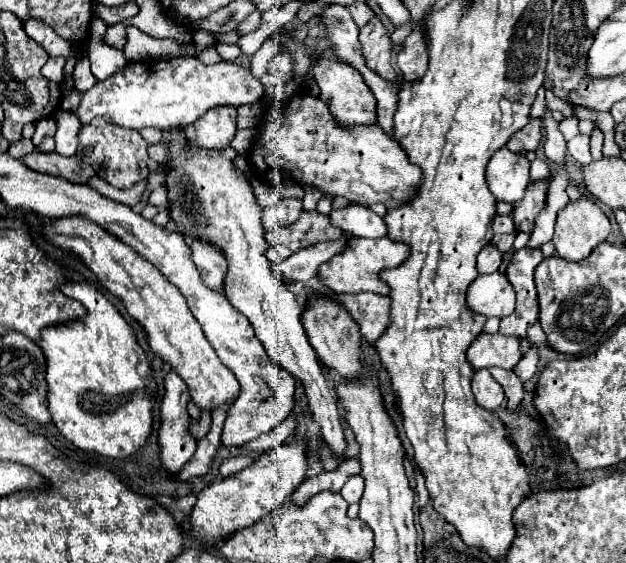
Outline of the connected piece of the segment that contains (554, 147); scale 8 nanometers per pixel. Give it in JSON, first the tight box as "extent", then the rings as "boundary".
{"extent":[542,110,566,164],"boundary":[[[546,110],[542,114],[544,120],[544,130],[546,130],[546,140],[544,140],[544,152],[550,162],[564,164],[566,160],[566,140],[558,130],[558,122],[552,118],[552,112]]]}

